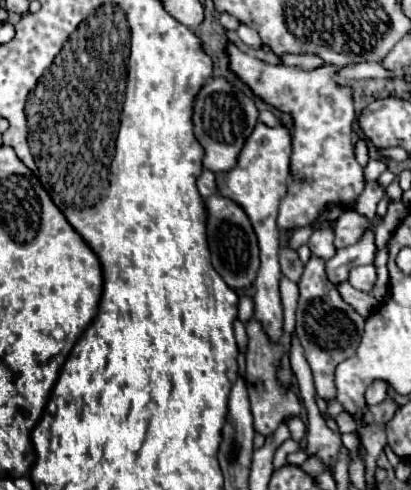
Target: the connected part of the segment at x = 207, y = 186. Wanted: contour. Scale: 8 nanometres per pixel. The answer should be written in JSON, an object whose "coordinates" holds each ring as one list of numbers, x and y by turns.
{"coordinates":[[204,169,204,171,200,173,198,181,196,181,196,187,198,187,198,191,200,191,200,195,202,195,202,197,210,197,210,195,214,195,214,193,216,193,214,173,212,173,212,171,208,171,208,169]]}

